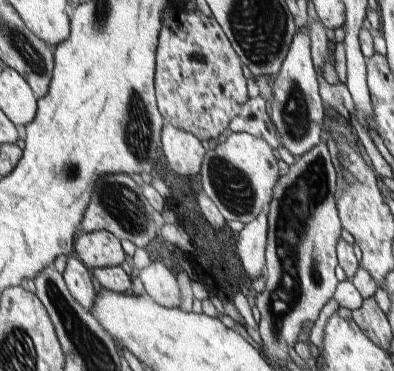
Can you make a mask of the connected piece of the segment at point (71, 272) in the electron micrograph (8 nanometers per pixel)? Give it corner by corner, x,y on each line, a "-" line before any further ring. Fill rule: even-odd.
68,257
63,273
64,281
72,297
82,308
88,311
91,308
96,293
90,276
90,272
82,260
78,260
76,257

